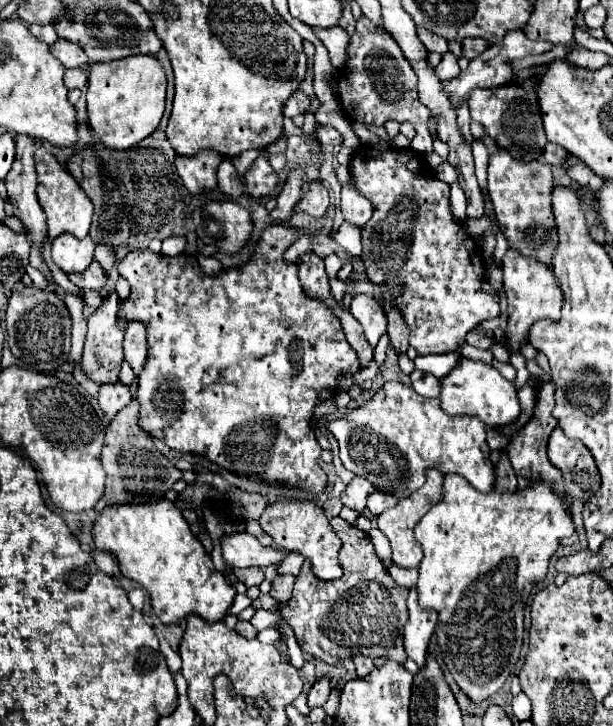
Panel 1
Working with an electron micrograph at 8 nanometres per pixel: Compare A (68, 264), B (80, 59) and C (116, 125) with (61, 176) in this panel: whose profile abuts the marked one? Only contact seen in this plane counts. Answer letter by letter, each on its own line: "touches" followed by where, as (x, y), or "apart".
A: touches (70, 234)
B: apart
C: apart

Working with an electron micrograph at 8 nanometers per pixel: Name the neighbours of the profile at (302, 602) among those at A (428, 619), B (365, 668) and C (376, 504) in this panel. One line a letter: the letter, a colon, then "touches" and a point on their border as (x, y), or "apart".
A: touches (405, 624)
B: touches (363, 654)
C: apart

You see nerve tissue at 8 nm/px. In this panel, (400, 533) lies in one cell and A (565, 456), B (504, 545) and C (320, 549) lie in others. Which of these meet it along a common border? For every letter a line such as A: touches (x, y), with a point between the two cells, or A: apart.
A: apart
B: touches (421, 518)
C: apart

